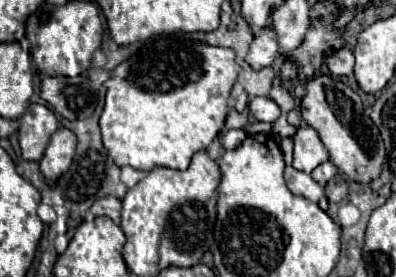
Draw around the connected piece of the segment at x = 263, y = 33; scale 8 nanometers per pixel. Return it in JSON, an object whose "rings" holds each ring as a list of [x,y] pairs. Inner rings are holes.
{"rings":[[[262,28],[256,36],[254,42],[250,44],[250,52],[246,56],[246,62],[254,68],[254,70],[262,70],[266,66],[270,66],[278,56],[278,40],[276,40],[276,32],[272,28]]]}

